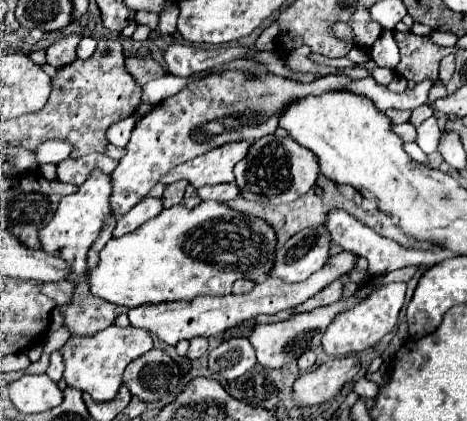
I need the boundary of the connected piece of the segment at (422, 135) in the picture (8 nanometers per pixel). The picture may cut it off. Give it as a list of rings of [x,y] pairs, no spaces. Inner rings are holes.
[[[429,117],[427,121],[423,121],[423,123],[417,127],[417,145],[419,145],[427,155],[437,149],[439,139],[441,139],[441,127],[439,127],[437,117]]]

